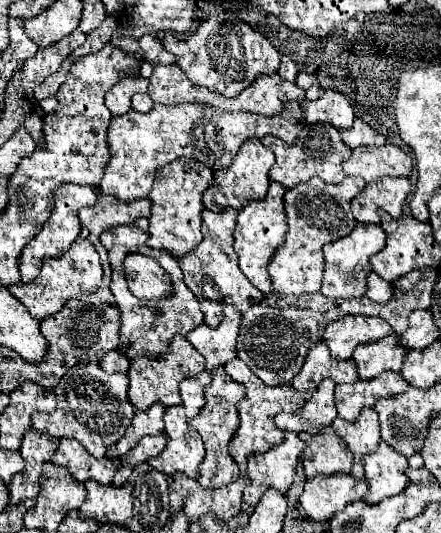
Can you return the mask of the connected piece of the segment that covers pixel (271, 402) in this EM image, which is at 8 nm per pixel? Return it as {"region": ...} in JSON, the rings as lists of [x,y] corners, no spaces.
{"region":[[[239,359],[229,361],[225,365],[227,375],[233,381],[239,381],[247,387],[247,395],[245,399],[239,403],[239,427],[229,443],[229,453],[237,463],[243,463],[251,453],[255,451],[267,451],[273,445],[279,445],[283,441],[283,431],[277,429],[277,425],[273,423],[273,417],[281,411],[297,411],[303,407],[305,399],[293,389],[293,385],[277,385],[277,387],[269,387],[263,385],[263,381],[259,381],[259,377],[255,377],[255,373]]]}

